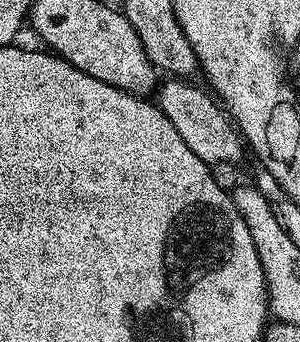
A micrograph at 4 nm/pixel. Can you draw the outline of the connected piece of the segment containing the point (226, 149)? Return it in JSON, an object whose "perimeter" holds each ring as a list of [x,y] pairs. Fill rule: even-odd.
{"perimeter":[[[166,80],[157,87],[157,106],[172,120],[172,128],[180,132],[180,140],[211,167],[221,162],[241,163],[244,139],[238,133],[229,113],[216,101],[213,93],[193,86],[190,80]],[[170,81],[170,82],[166,82]],[[206,93],[206,94],[205,94]]]}

